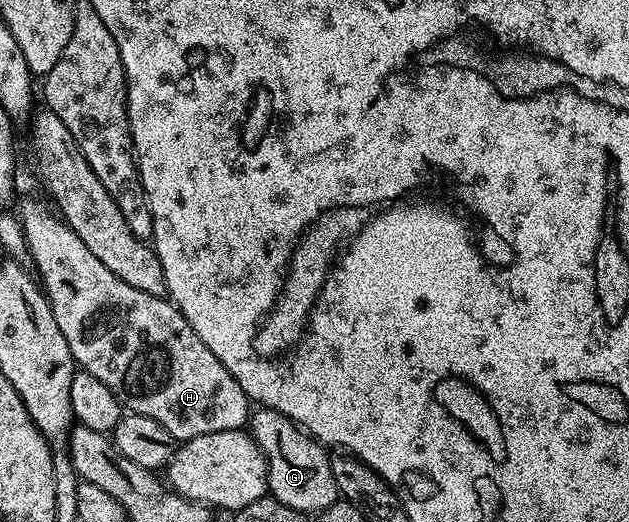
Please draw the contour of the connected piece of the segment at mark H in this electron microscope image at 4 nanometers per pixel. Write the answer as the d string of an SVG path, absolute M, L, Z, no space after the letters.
M27 201L17 209L17 216L31 252L34 272L47 294L53 319L57 319L65 343L69 343L76 366L101 379L101 383L113 391L119 404L130 412L157 419L176 442L182 443L197 435L213 435L217 431L243 429L249 421L249 402L245 391L241 391L241 383L237 383L237 379L225 371L225 363L221 363L221 359L197 339L197 331L189 327L178 307L172 305L166 296L137 291L137 287L129 287L129 283L117 279L117 275L113 275L113 271L109 271L109 267L105 267L85 243L81 243L66 221L48 209L39 201Z

